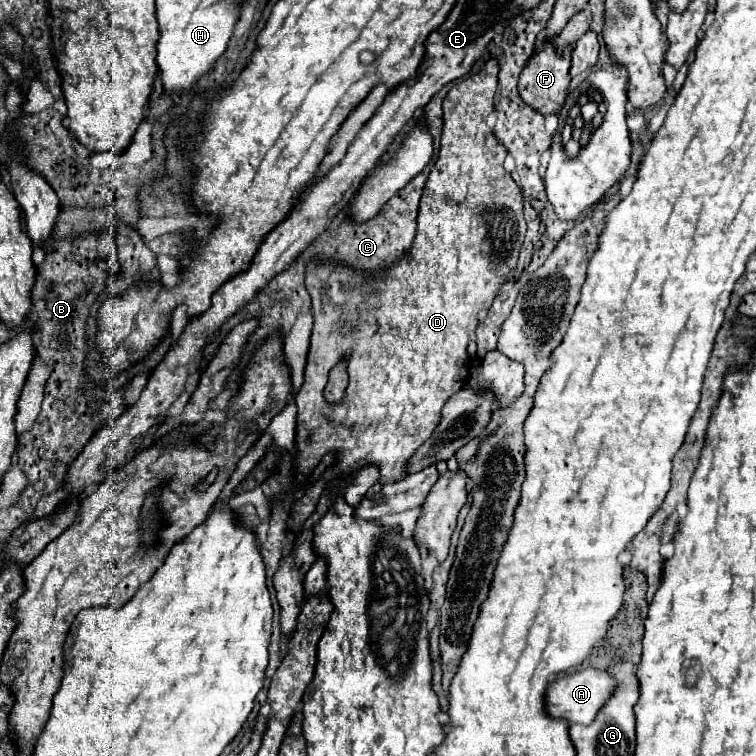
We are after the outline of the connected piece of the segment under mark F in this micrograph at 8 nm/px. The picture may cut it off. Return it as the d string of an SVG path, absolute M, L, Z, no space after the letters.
M540 44L536 54L528 60L526 68L520 74L518 80L518 92L524 100L524 104L532 106L538 114L542 116L550 116L550 114L558 114L564 106L566 94L568 94L568 86L570 86L570 46L564 48L564 52L558 56L554 44Z

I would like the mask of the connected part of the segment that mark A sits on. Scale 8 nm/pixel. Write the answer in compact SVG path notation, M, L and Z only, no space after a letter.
M584 668L576 674L560 676L552 682L546 694L546 708L548 708L548 714L552 714L554 718L566 718L570 722L588 726L594 722L604 702L608 702L608 698L612 698L612 692L616 690L618 690L618 682L610 672L596 670L596 668Z

